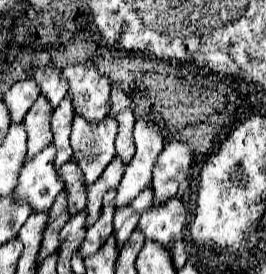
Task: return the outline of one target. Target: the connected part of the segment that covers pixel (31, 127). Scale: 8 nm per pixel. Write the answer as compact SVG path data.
M40 95L24 119L24 125L28 129L28 157L26 159L34 157L38 151L52 145L50 113L54 113L54 107L46 101L46 97Z

